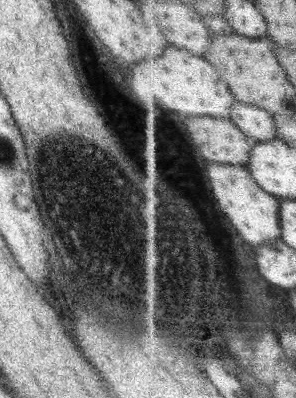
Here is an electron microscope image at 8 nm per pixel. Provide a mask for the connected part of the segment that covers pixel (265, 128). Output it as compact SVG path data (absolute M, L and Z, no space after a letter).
M236 101L230 118L249 136L254 145L277 137L273 114L260 107Z

